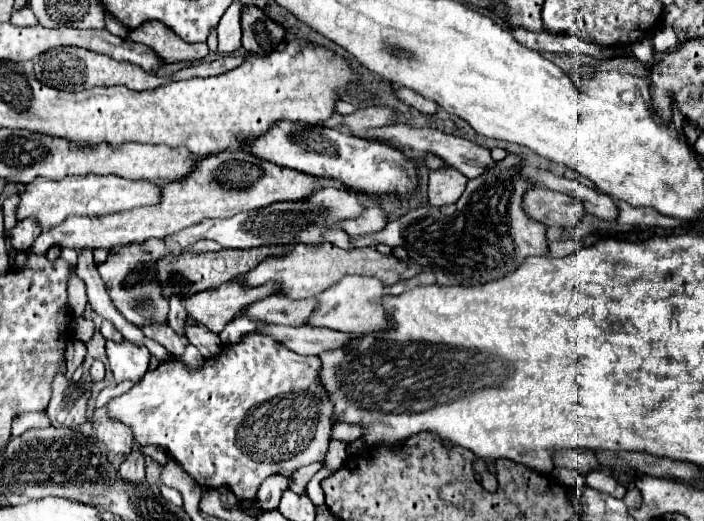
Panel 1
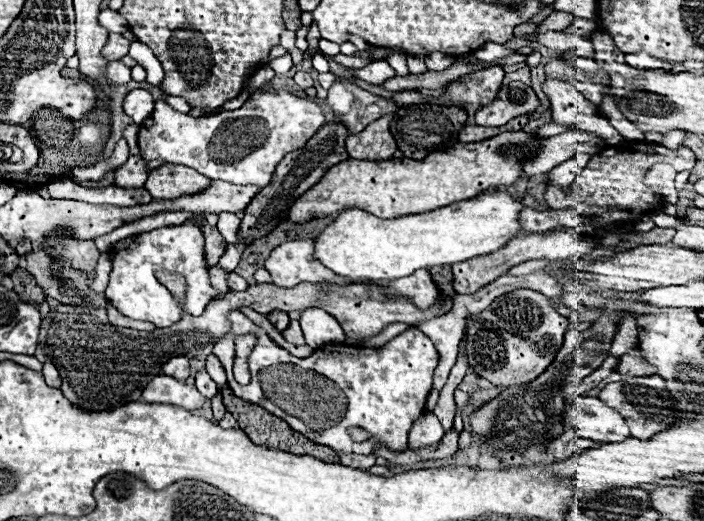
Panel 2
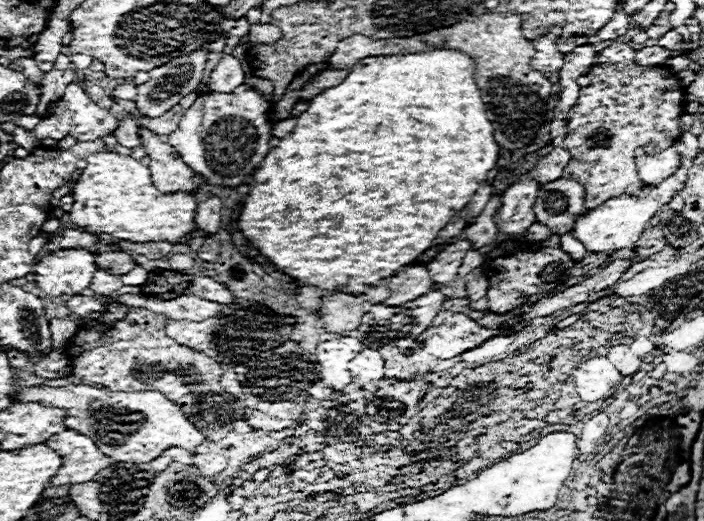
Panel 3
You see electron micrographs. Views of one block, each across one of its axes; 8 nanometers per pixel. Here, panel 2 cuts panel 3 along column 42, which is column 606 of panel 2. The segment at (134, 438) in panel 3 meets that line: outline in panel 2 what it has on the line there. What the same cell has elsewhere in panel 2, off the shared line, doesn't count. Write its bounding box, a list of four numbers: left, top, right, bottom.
[598,382,676,440]

